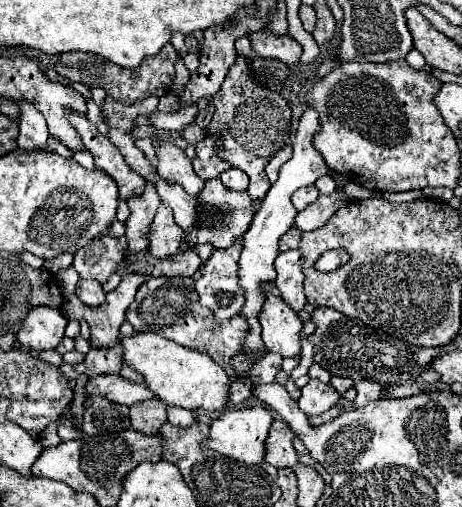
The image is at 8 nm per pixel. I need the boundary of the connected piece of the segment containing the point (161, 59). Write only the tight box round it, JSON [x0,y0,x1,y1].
[56,43,178,104]

